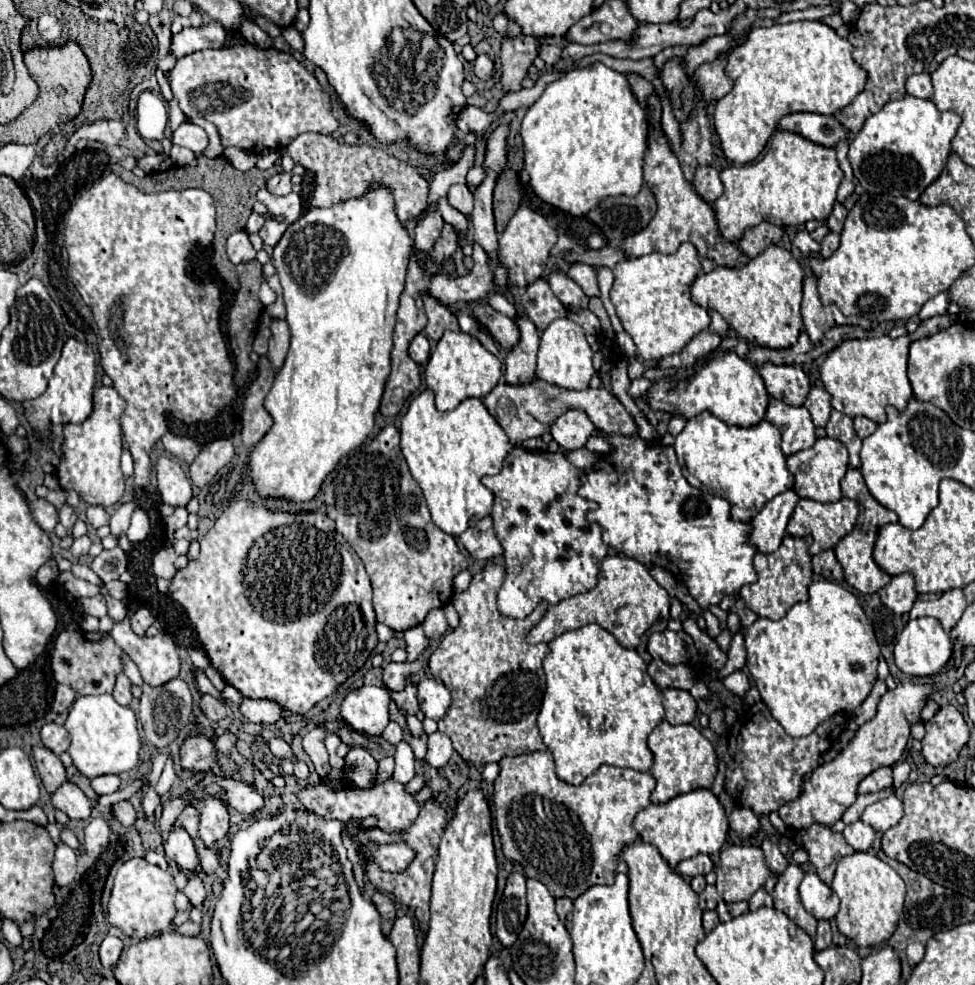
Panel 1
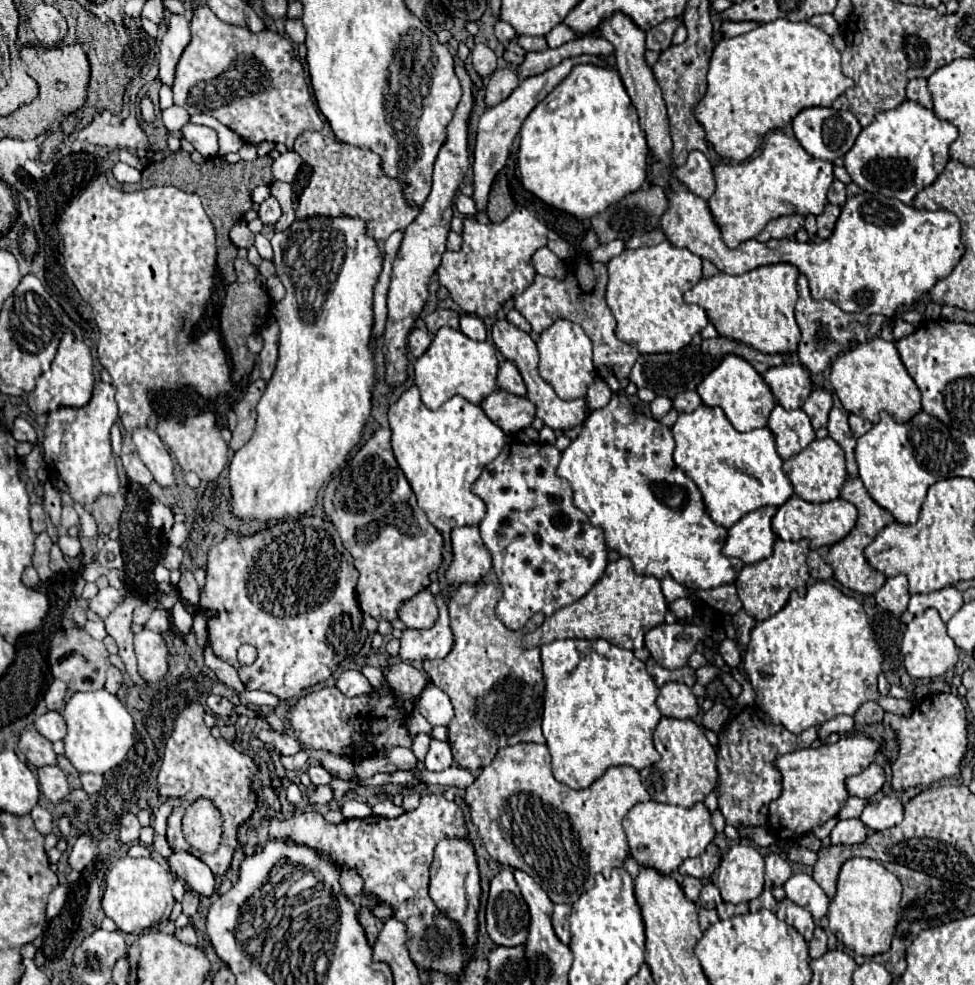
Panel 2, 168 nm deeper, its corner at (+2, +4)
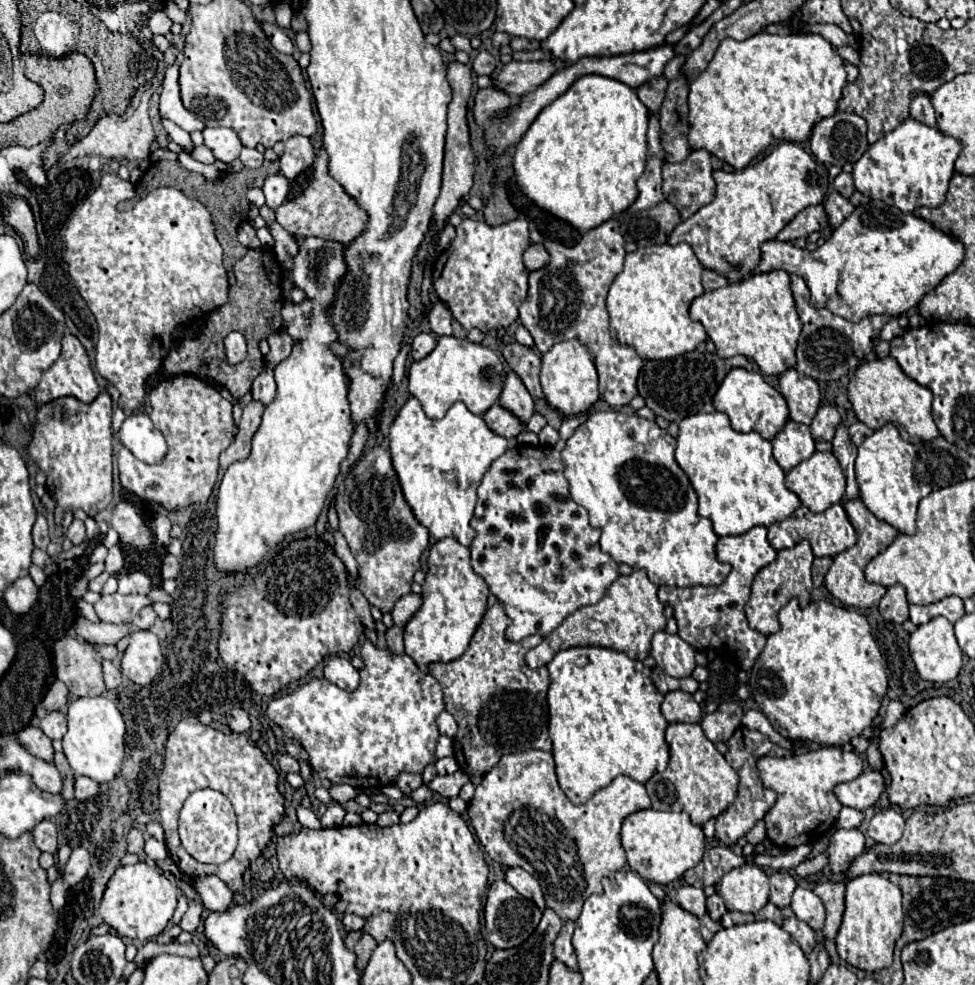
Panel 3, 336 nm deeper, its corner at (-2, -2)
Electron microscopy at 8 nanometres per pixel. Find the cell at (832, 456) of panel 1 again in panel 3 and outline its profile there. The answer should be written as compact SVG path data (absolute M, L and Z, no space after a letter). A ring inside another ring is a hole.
M815 452L809 460L801 462L787 474L787 488L799 496L801 504L811 512L825 512L829 506L839 504L845 494L845 476L831 452Z

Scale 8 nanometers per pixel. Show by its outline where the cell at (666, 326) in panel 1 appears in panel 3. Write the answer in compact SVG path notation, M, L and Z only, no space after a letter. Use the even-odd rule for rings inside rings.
M689 244L645 246L633 254L627 254L623 270L615 276L607 296L611 338L623 346L633 348L643 360L667 360L685 352L693 352L701 342L707 340L707 332L703 324L691 320L689 316L691 302L703 294L701 274L703 274L703 266Z

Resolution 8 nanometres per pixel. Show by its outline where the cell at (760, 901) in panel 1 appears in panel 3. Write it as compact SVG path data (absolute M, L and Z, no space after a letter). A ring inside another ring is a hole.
M767 904L765 908L762 908L756 915L756 920L771 920L771 922L775 922L777 926L781 926L783 924L783 916L781 916L781 910L775 906L775 904Z

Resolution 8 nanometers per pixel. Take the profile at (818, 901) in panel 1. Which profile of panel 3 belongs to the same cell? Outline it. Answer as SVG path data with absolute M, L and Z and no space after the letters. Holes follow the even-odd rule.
M797 886L791 898L791 908L797 918L807 922L815 932L821 932L825 924L825 908L823 902L813 894L813 890Z

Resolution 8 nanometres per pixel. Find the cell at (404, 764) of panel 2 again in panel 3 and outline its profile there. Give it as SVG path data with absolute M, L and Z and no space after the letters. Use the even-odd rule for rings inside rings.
M403 772L401 776L399 776L399 780L397 780L397 788L405 794L405 796L409 796L413 790L417 790L419 786L423 784L423 780L421 780L421 776L419 774L409 774L409 772Z

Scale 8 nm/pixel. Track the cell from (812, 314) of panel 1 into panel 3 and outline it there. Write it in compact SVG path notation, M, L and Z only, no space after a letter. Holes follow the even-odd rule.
M791 274L791 290L797 304L799 318L803 322L799 346L797 346L797 370L813 380L839 380L841 376L855 372L861 362L865 360L867 350L873 352L873 342L879 338L879 332L883 324L889 320L889 316L867 316L861 322L853 324L841 316L835 316L829 310L819 310L809 304L809 288L805 280L797 274Z

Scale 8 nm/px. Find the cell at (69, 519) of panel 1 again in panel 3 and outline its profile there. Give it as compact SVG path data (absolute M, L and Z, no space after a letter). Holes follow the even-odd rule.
M73 520L73 524L67 528L65 536L73 542L73 546L81 544L85 540L85 524L81 520Z

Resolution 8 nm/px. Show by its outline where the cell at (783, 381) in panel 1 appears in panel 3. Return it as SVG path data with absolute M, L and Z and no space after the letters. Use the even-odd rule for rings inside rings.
M789 368L779 376L779 392L789 404L791 420L811 424L817 408L821 406L819 384L813 378L799 374L795 368Z

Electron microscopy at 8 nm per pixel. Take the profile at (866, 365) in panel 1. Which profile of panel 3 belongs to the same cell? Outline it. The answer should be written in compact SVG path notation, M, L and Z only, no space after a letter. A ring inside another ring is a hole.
M891 356L867 362L857 368L849 384L849 400L857 418L873 430L879 430L883 424L891 422L899 430L901 438L907 442L929 442L939 436L939 430L931 414L933 392L911 380Z

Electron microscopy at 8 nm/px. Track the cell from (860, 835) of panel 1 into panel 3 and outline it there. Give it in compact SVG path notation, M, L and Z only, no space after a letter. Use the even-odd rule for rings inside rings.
M853 828L853 830L835 830L835 834L831 836L829 848L827 848L827 856L829 856L829 866L833 870L833 874L841 874L849 868L849 862L853 862L853 858L861 856L865 852L865 836L861 834L861 830Z

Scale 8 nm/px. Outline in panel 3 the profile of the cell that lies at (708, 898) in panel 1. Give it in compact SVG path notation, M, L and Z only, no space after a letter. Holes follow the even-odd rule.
M716 893L707 898L707 912L709 912L709 916L711 916L715 922L719 922L721 916L727 912L725 904L723 904L723 898L721 898L719 894Z

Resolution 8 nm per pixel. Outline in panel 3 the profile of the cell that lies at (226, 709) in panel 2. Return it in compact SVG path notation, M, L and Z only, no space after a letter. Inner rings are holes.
M233 708L231 712L227 712L227 724L233 732L247 732L251 726L249 714L243 708Z

